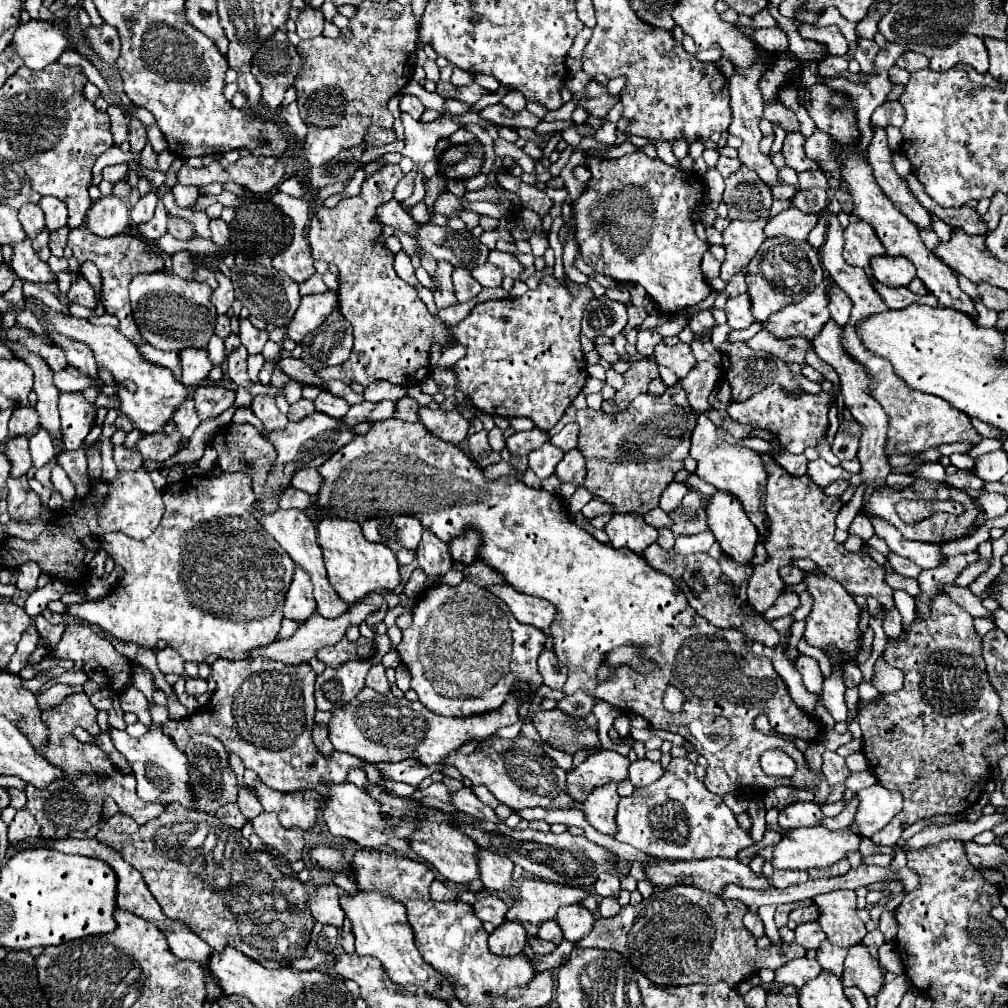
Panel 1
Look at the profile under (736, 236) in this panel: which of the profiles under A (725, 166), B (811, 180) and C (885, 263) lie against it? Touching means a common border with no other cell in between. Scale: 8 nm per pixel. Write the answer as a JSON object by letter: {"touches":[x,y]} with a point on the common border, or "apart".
{"A":"apart","B":"apart","C":"apart"}

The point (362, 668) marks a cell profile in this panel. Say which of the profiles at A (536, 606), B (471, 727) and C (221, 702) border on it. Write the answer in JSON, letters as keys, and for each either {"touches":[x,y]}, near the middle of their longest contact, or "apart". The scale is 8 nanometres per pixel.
{"A":"apart","B":{"touches":[349,703]},"C":{"touches":[314,691]}}

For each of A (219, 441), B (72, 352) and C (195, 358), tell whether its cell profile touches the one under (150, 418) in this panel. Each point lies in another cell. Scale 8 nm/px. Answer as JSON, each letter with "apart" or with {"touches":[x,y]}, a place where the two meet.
{"A":"apart","B":{"touches":[84,346]},"C":{"touches":[184,384]}}

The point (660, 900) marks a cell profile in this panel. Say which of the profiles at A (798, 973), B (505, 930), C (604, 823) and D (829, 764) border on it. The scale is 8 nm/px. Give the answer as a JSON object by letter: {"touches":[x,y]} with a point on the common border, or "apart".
{"A":{"touches":[789,960]},"B":"apart","C":"apart","D":"apart"}

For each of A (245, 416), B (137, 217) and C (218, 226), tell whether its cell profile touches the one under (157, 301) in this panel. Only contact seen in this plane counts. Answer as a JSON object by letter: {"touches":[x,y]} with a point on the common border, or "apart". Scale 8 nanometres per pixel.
{"A":"apart","B":"apart","C":"apart"}

